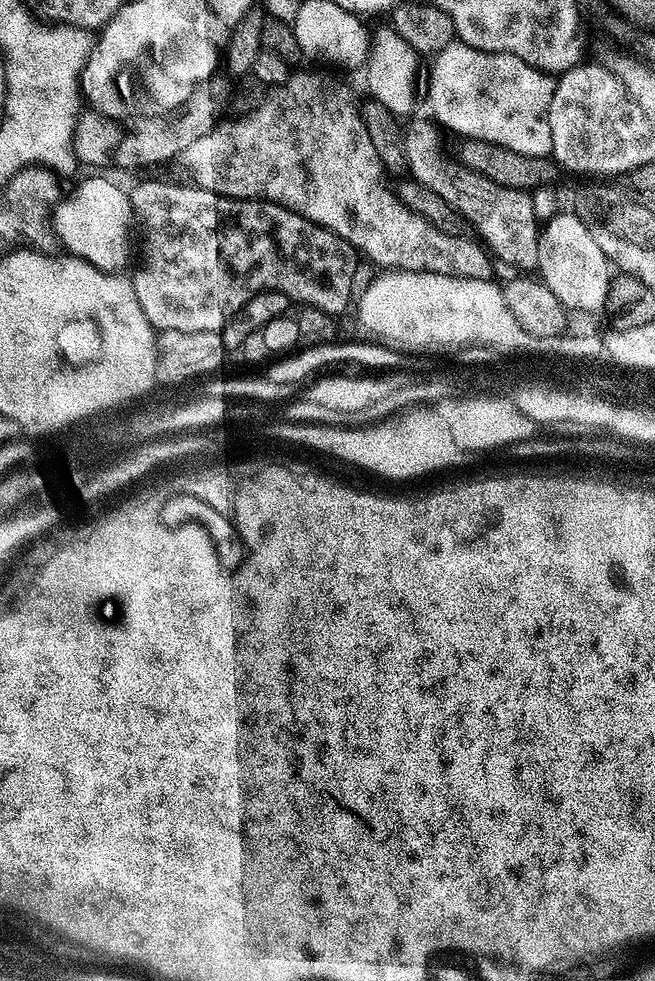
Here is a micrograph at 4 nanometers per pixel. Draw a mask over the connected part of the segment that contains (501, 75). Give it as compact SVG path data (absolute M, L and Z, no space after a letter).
M459 42L446 46L431 61L432 73L428 76L428 104L432 107L431 119L441 129L457 132L457 137L485 140L498 146L506 146L518 154L547 156L552 151L548 107L554 98L556 80L549 73L540 72L534 66L514 58L514 54L483 52Z

